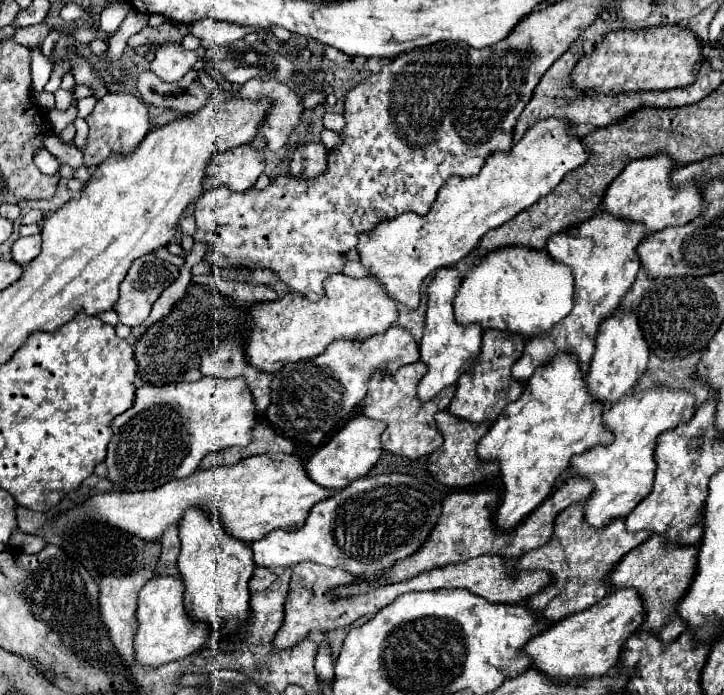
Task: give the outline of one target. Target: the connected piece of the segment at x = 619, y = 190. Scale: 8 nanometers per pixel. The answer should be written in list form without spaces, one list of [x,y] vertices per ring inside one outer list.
[[[656,153],[646,159],[634,159],[608,187],[600,211],[610,211],[616,217],[644,223],[648,231],[662,231],[664,227],[678,227],[690,223],[702,213],[702,187],[696,183],[674,185],[670,181],[672,171],[674,161],[666,153]]]

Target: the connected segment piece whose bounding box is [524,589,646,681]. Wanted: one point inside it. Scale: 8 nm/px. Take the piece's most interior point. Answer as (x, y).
(589, 643)

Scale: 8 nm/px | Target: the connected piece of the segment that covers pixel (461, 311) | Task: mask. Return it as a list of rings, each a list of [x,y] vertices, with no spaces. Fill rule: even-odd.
[[[512,245],[486,253],[472,267],[472,271],[464,275],[462,285],[454,297],[454,311],[460,323],[480,323],[484,329],[512,331],[530,339],[550,331],[550,327],[554,327],[562,317],[566,317],[572,311],[572,297],[574,297],[574,277],[570,267],[566,267],[560,261],[554,261],[546,249]]]

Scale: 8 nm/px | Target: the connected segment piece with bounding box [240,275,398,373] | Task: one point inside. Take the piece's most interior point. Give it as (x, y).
(291, 329)

